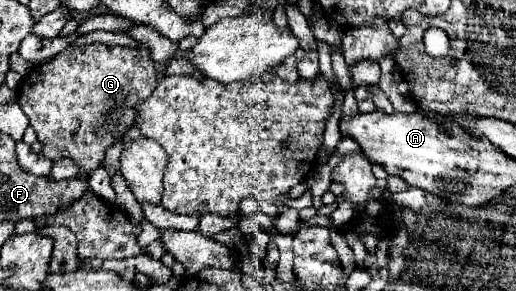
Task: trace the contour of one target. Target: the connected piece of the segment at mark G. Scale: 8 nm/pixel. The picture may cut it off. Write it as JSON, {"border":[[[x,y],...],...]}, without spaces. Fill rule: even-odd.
{"border":[[[99,42],[71,44],[23,78],[19,106],[29,116],[47,158],[73,158],[79,168],[93,172],[101,166],[107,148],[135,124],[135,104],[147,98],[155,84],[155,64],[145,46],[131,50]]]}

